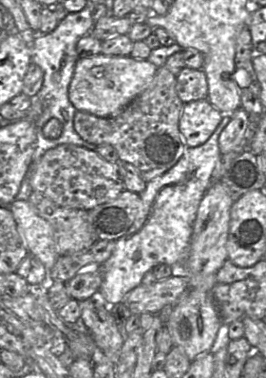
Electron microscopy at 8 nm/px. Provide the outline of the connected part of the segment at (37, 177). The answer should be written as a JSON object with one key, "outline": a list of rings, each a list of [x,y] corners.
{"outline":[[[60,144],[47,150],[30,177],[33,191],[39,191],[64,207],[90,210],[114,200],[124,185],[116,162],[109,162],[97,152],[74,144]]]}

